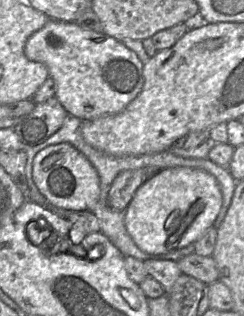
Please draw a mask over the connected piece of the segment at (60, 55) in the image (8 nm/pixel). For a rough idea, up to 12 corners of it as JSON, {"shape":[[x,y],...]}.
{"shape":[[49,19],[24,54],[82,121],[122,112],[144,64],[103,32]]}

